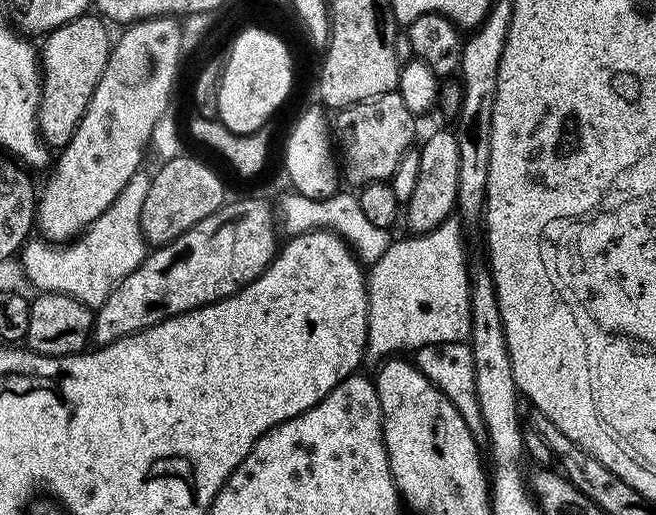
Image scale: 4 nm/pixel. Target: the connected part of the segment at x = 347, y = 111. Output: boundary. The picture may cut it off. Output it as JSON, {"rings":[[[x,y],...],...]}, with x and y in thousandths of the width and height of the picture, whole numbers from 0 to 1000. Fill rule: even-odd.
{"rings":[[[605,175],[546,196],[530,210],[517,212],[511,225],[509,280],[515,289],[515,318],[521,328],[523,348],[529,355],[532,350],[543,369],[553,365],[556,357],[596,351],[601,330],[607,330],[607,315],[598,311],[598,303],[614,307],[636,278],[637,225],[625,216]]]}

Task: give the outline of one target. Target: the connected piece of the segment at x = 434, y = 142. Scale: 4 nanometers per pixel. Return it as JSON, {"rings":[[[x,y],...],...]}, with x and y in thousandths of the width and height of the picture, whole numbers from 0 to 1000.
{"rings":[[[694,254],[665,256],[637,293],[637,355],[631,361],[631,377],[619,392],[619,427],[634,454],[659,450],[691,425],[697,410],[698,384],[698,268]]]}

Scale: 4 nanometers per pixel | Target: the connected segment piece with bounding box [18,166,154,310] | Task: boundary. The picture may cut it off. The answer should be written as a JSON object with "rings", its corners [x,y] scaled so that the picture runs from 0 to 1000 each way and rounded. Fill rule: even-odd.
{"rings":[[[230,324],[212,326],[204,346],[198,346],[198,353],[180,369],[180,384],[174,384],[165,406],[116,464],[102,470],[44,464],[27,491],[38,540],[61,567],[101,571],[134,592],[136,600],[151,598],[180,548],[186,548],[192,532],[203,528],[220,507],[223,468],[213,417],[223,394],[223,377],[229,377],[233,340]]]}

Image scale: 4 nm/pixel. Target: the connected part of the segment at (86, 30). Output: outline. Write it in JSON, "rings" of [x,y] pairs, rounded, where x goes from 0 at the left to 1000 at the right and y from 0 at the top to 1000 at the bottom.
{"rings":[[[130,27],[88,50],[81,62],[66,72],[67,93],[59,95],[58,115],[64,134],[64,169],[61,175],[61,216],[58,239],[63,266],[75,289],[99,287],[113,268],[113,252],[119,252],[119,237],[125,237],[125,221],[131,221],[131,206],[162,136],[165,107],[171,103],[172,72],[165,72],[166,49],[151,29]]]}

